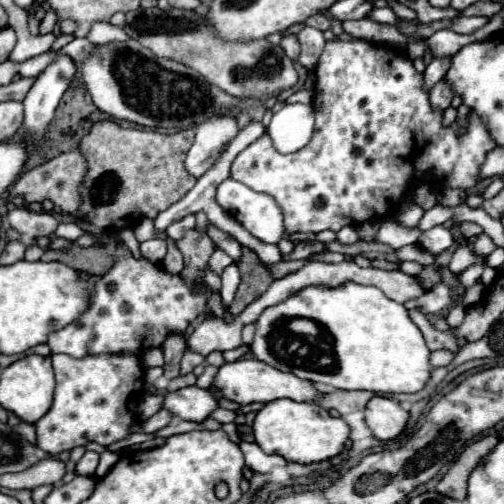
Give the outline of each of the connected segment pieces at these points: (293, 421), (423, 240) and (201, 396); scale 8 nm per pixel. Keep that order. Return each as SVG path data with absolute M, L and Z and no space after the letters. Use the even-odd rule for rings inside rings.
M276 399L266 403L254 419L254 437L264 453L282 455L294 463L320 463L340 455L350 439L350 427L342 417L332 417L316 403L298 403L292 399Z
M436 225L434 229L422 231L422 235L418 237L418 243L430 251L432 255L440 255L444 249L454 245L454 237L452 231L446 225Z
M196 385L178 389L174 393L166 393L164 407L172 411L178 419L202 423L214 409L218 409L218 399L210 389L200 389Z

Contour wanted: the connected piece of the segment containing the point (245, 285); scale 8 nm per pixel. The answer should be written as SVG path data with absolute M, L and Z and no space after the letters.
M242 247L242 257L240 257L240 261L236 261L236 265L242 273L242 281L238 285L232 305L228 307L230 315L238 315L244 309L244 303L252 303L270 287L270 283L274 283L274 277L260 263L258 255L248 247Z

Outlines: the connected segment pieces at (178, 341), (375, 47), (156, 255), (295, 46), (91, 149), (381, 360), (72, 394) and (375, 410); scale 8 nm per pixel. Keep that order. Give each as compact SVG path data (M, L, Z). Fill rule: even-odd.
M172 333L164 341L162 349L164 349L164 375L166 375L166 379L174 379L174 377L178 377L180 359L186 349L186 333Z
M340 39L328 41L316 65L314 87L316 95L312 105L316 103L316 129L308 147L290 155L282 155L272 147L268 133L264 133L234 159L230 171L230 177L236 181L252 187L254 191L268 193L278 201L284 211L286 233L318 233L324 229L340 231L344 225L356 227L370 219L392 217L398 207L388 205L396 205L408 189L410 155L412 169L418 179L426 181L428 171L434 169L434 175L428 175L430 181L436 181L444 187L468 189L478 183L478 169L484 161L484 155L496 147L484 121L474 113L468 115L470 125L466 135L458 137L456 125L444 129L442 113L430 107L428 93L422 89L422 75L416 73L410 59L390 45Z
M154 237L150 241L140 243L140 253L144 259L150 261L162 261L166 255L166 239L164 237ZM162 243L162 245L160 245Z
M290 35L290 37L282 37L282 49L286 51L286 55L292 59L292 61L296 61L298 59L298 55L300 55L300 43L298 43L298 39L296 39L296 35Z
M114 121L94 123L78 147L88 161L78 217L112 231L134 227L146 217L156 219L158 213L178 203L196 183L196 177L184 167L186 151L192 141L194 133L166 135L136 127L126 129Z
M352 281L334 289L306 287L288 297L284 303L262 311L256 321L256 335L250 345L250 351L256 355L256 359L280 371L294 373L300 379L342 391L364 389L378 395L416 393L426 387L432 373L430 349L426 347L420 329L412 323L406 307L388 299L378 287L366 287Z
M110 353L110 355L86 355L74 359L70 355L52 355L52 365L56 373L56 393L50 411L36 423L36 445L48 455L60 455L72 451L78 445L100 443L108 447L116 441L126 439L132 427L138 423L138 407L144 397L144 367L140 357L134 353Z
M372 397L366 405L366 423L376 439L396 439L408 425L408 411L388 397Z

